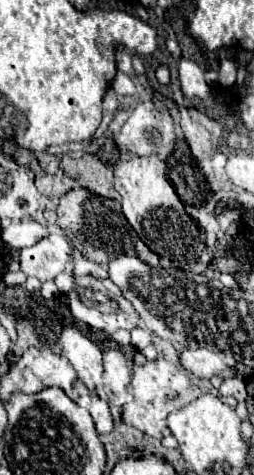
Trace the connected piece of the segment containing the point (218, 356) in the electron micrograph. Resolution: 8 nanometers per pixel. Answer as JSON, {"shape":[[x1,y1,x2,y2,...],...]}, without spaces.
{"shape":[[208,345,196,348,196,350,182,350,180,352,180,364,184,370,198,378,210,380,212,376,218,376,222,380,238,376,235,361,232,356,226,356,221,350,212,350]]}

